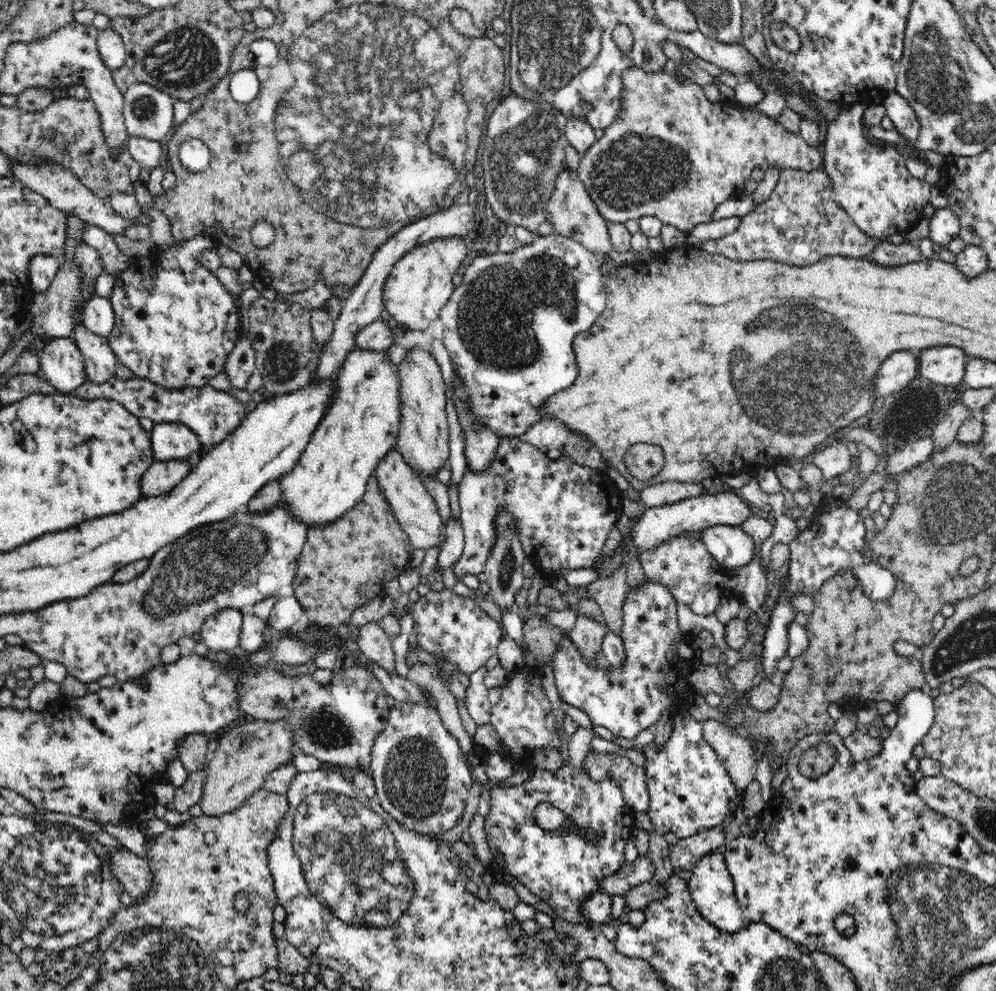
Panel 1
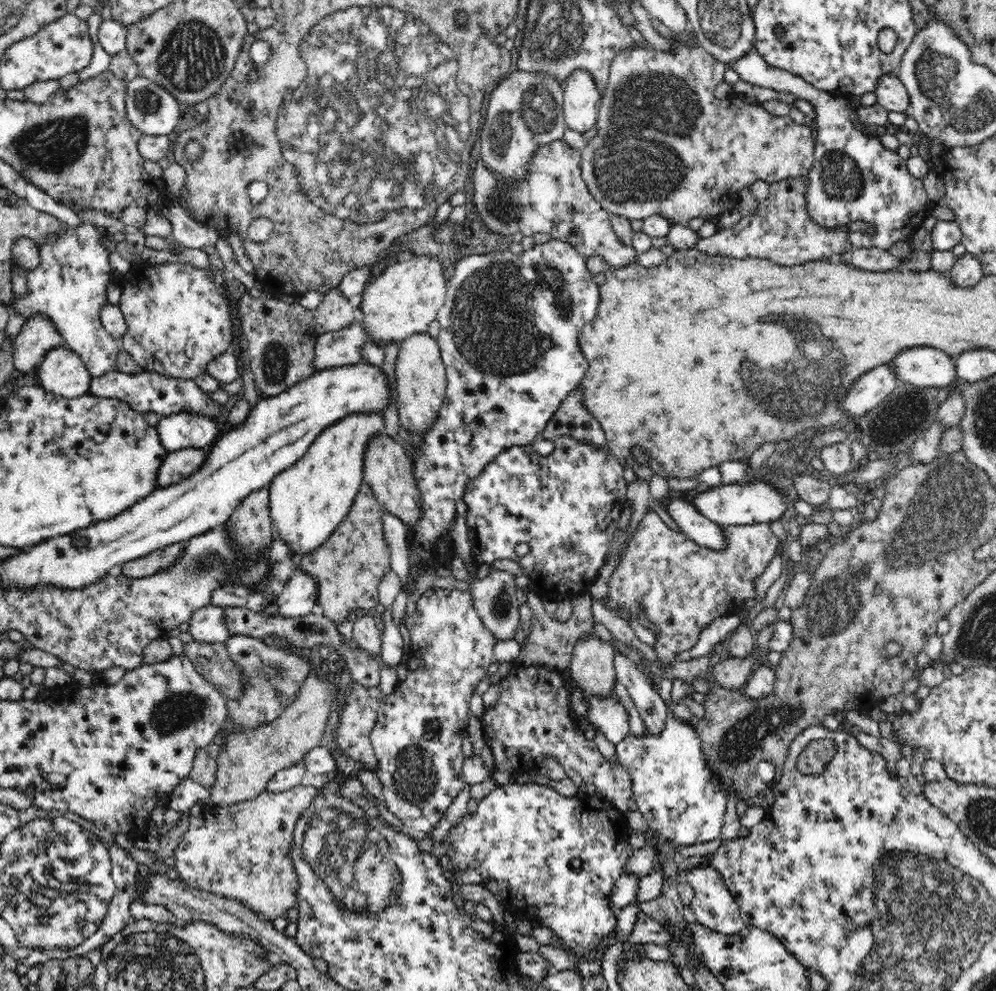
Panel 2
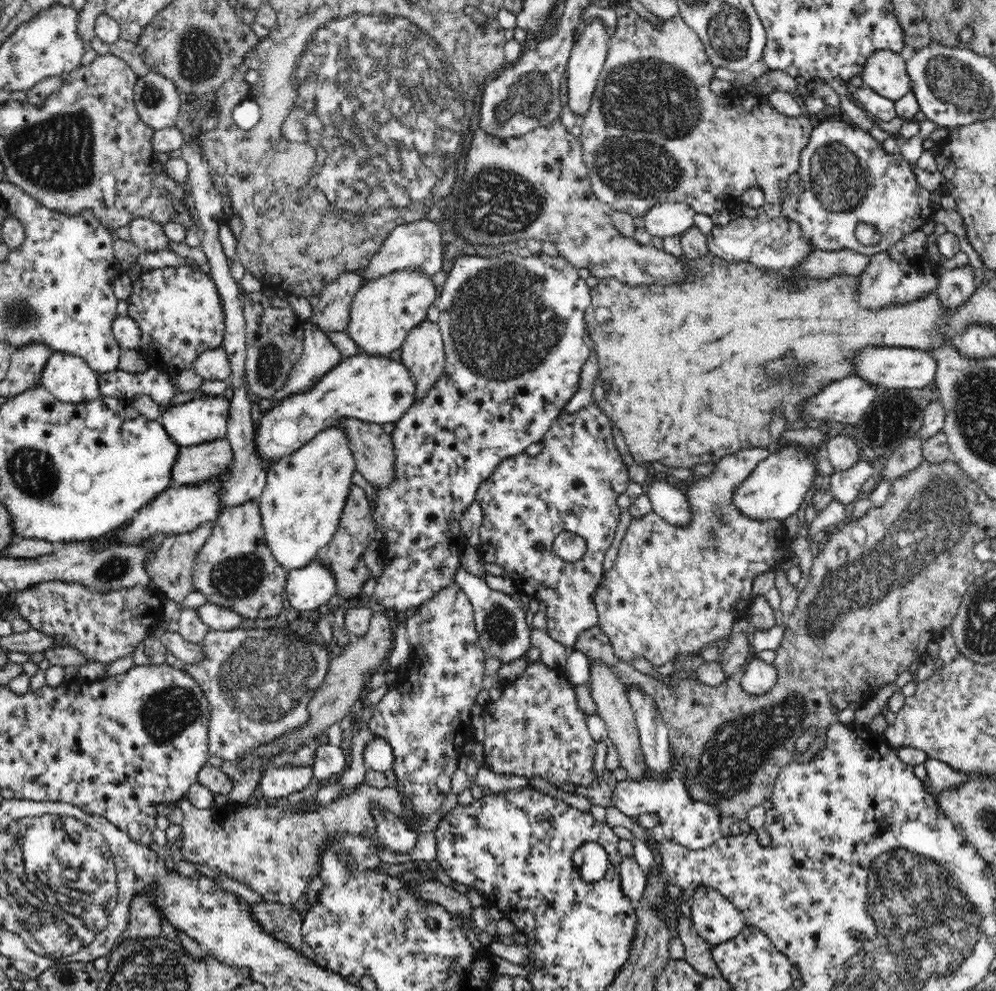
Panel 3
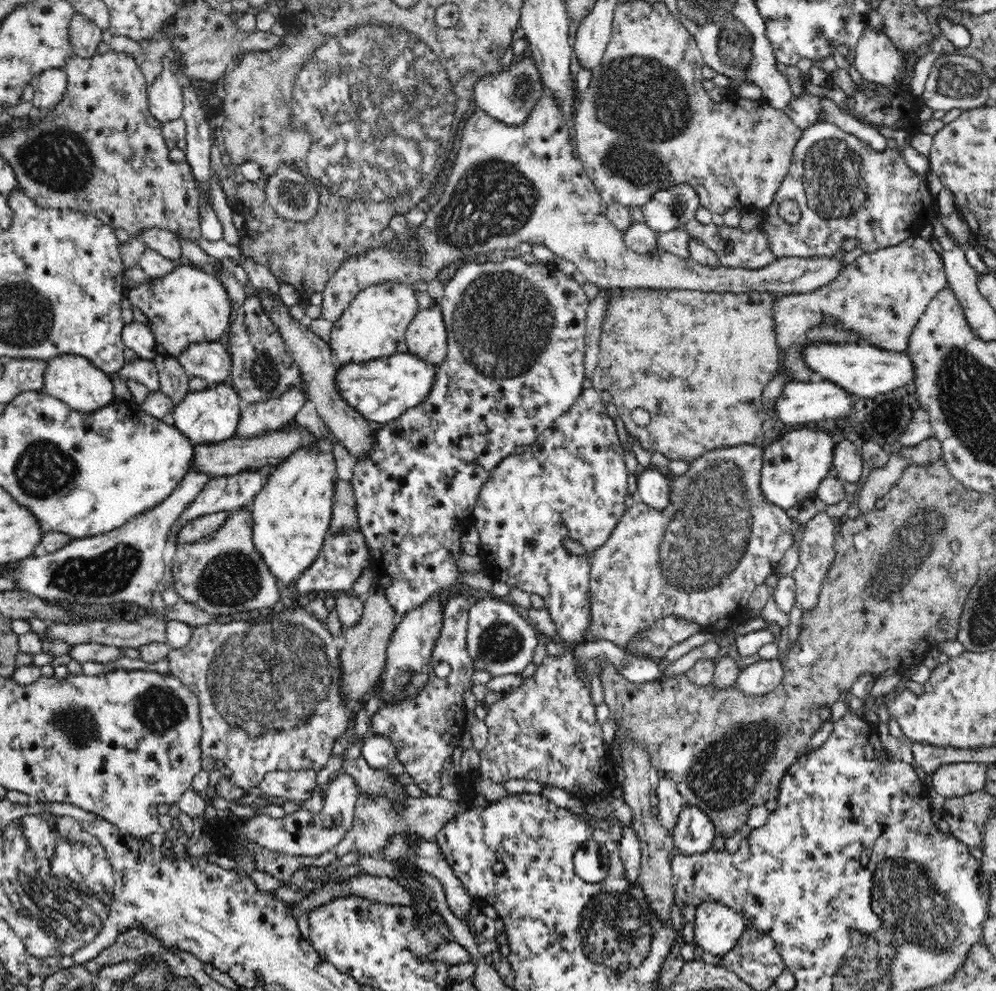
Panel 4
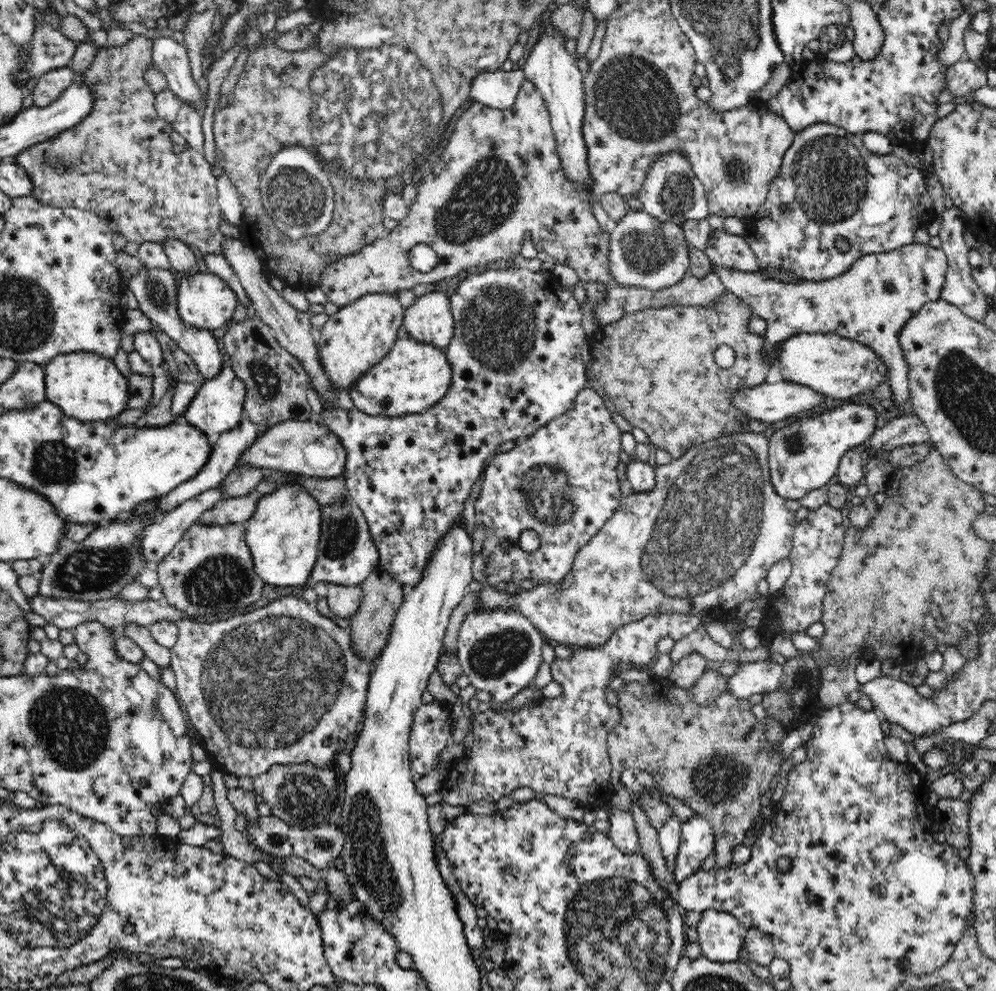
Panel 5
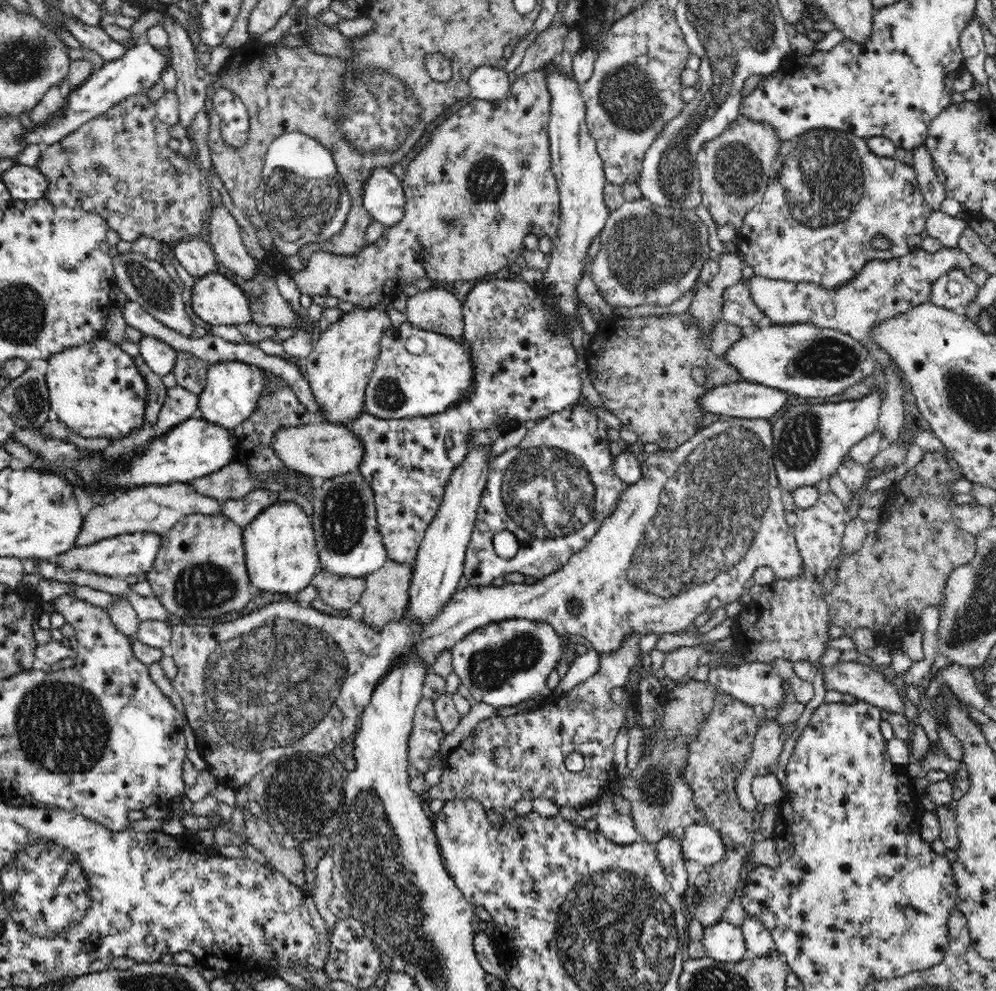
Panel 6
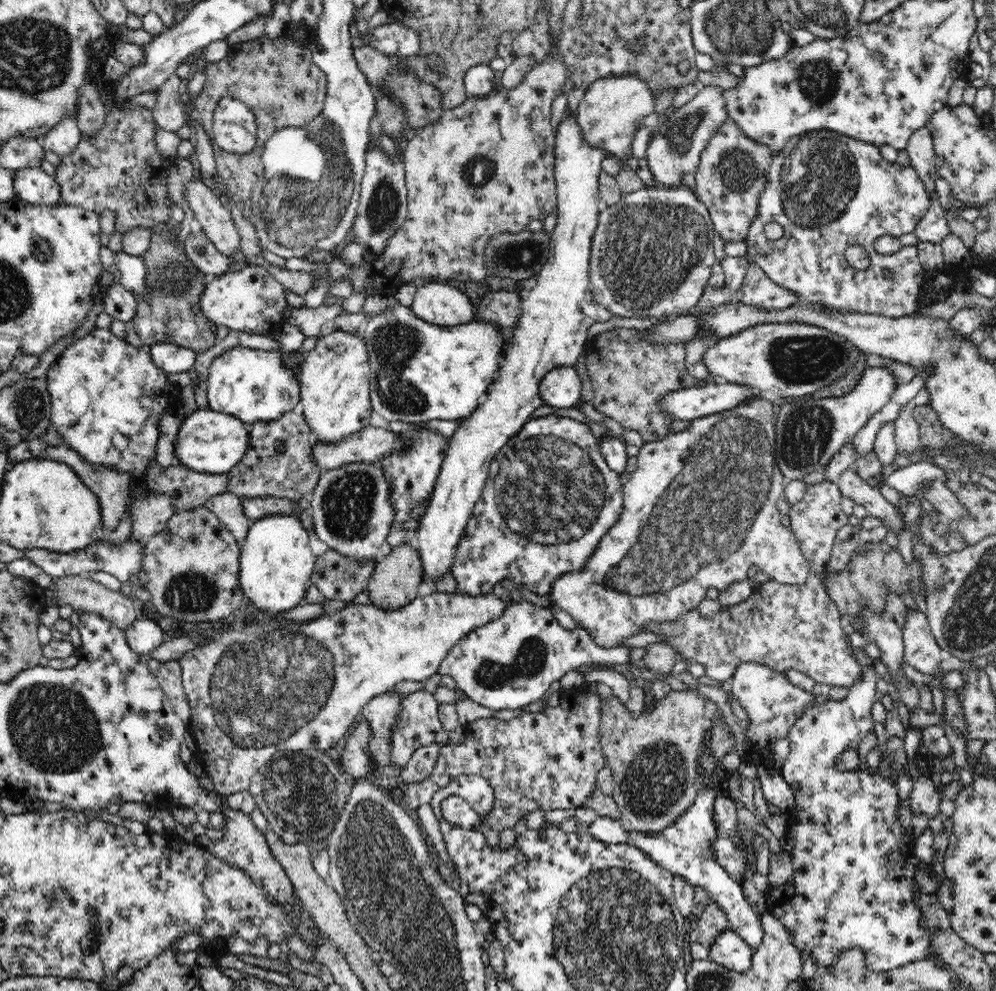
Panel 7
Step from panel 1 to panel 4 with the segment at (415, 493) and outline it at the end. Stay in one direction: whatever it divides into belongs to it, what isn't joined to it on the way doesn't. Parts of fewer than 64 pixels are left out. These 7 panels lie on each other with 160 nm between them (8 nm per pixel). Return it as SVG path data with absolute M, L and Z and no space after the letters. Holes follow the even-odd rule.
M269 292L255 294L261 301L261 306L265 309L265 313L269 315L272 324L276 325L276 330L280 333L281 340L288 350L289 356L299 366L302 372L302 380L307 386L308 398L314 403L316 410L324 421L325 426L331 430L333 436L338 440L348 452L360 458L360 454L368 454L368 450L372 450L372 430L368 421L355 409L352 408L343 398L338 387L336 387L336 374L339 373L330 361L330 347L315 332L312 332L308 323L298 322L290 316L290 310L281 299L274 297Z

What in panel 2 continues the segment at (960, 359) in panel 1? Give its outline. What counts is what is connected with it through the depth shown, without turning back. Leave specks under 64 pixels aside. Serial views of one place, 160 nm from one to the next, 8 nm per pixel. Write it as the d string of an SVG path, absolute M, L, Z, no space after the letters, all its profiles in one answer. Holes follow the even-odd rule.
M932 347L902 350L887 363L900 384L924 388L952 388L957 380L956 366L950 355Z

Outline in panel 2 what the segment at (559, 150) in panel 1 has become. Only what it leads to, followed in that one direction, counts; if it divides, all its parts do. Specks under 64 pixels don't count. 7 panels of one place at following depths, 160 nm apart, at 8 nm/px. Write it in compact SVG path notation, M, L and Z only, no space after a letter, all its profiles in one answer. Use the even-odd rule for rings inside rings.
M511 72L491 92L485 122L479 129L483 162L500 178L516 182L528 172L528 160L538 146L562 139L564 124L563 87L545 72Z

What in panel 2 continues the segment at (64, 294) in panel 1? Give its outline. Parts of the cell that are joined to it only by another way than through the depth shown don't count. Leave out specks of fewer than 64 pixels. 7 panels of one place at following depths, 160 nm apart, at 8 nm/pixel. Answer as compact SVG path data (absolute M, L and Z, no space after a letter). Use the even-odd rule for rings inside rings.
M36 317L25 322L13 345L15 370L24 376L36 375L45 354L62 344L60 333L48 318Z

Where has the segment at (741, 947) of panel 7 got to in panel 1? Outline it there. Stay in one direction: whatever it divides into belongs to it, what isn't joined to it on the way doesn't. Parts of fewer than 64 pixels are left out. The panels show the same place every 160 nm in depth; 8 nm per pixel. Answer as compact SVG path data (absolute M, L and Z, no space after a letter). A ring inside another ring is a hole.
M722 848L710 854L706 854L693 868L689 874L691 878L687 885L692 902L704 919L712 923L716 928L723 931L735 933L746 924L742 909L734 895L734 881L728 872Z

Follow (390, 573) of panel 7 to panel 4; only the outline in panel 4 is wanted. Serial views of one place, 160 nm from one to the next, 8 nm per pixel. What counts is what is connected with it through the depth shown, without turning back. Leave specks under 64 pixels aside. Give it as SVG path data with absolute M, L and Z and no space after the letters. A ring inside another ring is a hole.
M372 590L370 596L363 602L363 612L360 620L354 626L345 627L343 632L346 644L340 649L340 662L342 662L342 689L346 692L347 702L362 701L360 694L367 695L375 684L378 674L384 670L386 658L386 646L392 638L392 632L396 630L395 607L388 602L384 592Z

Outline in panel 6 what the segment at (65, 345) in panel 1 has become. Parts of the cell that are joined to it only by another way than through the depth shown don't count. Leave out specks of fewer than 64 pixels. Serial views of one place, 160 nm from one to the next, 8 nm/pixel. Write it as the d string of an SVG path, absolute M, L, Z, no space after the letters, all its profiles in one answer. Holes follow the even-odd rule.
M106 337L94 338L92 342L63 349L62 352L53 354L47 362L48 371L45 375L45 384L49 390L51 415L62 421L66 427L81 437L104 437L105 440L112 442L118 441L143 427L148 387L146 387L144 377L136 368L134 358L120 346L111 343Z

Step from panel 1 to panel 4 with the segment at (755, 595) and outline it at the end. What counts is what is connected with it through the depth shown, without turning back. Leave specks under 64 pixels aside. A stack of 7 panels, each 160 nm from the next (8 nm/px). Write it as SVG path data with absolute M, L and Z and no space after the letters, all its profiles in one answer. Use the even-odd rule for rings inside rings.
M741 443L738 446L724 446L716 448L716 450L705 451L700 458L692 460L690 470L682 476L682 478L674 478L672 484L669 484L668 503L664 506L664 511L658 508L647 506L641 500L637 500L634 505L629 508L622 516L620 522L616 524L612 534L608 536L608 540L598 546L596 550L592 550L592 558L589 563L589 620L588 630L584 630L582 640L610 641L623 648L628 649L628 642L632 642L632 636L638 634L645 627L653 626L654 620L658 618L666 618L668 615L675 615L678 618L691 619L698 622L703 630L710 633L719 633L734 628L736 625L742 624L745 615L748 613L747 606L757 586L764 585L764 580L774 574L776 566L788 548L793 544L794 534L797 531L800 522L793 522L788 518L786 511L775 503L770 502L763 496L760 488L761 468L763 465L764 446L756 446L755 443Z

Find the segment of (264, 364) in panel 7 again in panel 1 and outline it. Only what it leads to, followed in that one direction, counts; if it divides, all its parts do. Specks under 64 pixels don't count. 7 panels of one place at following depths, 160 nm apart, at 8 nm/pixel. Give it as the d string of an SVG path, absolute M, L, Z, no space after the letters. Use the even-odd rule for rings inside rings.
M160 422L149 432L151 449L156 461L168 462L190 456L202 450L199 435L186 425L176 422Z

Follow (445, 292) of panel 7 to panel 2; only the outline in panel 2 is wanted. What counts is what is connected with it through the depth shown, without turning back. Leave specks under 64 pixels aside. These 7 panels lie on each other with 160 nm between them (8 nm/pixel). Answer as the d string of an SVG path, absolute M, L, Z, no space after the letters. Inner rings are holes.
M428 331L405 338L399 343L395 366L399 424L416 434L420 434L420 430L430 430L444 402L447 387L446 368L437 339L430 337Z

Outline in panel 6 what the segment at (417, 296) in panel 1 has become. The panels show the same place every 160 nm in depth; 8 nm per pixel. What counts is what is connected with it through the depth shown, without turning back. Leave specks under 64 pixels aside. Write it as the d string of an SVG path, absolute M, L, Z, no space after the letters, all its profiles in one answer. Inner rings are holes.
M372 307L355 309L330 323L320 334L307 357L306 380L312 396L316 397L319 420L330 425L346 426L364 413L365 390L371 380L380 352L380 336L391 327L385 310Z

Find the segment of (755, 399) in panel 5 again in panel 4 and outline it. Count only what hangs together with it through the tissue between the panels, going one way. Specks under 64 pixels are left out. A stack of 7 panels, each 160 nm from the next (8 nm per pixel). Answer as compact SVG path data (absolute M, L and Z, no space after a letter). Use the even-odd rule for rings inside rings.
M788 380L783 387L783 392L777 399L777 416L787 425L823 424L834 422L838 418L848 417L854 412L854 395L850 395L846 389L842 389L832 382L795 382Z

